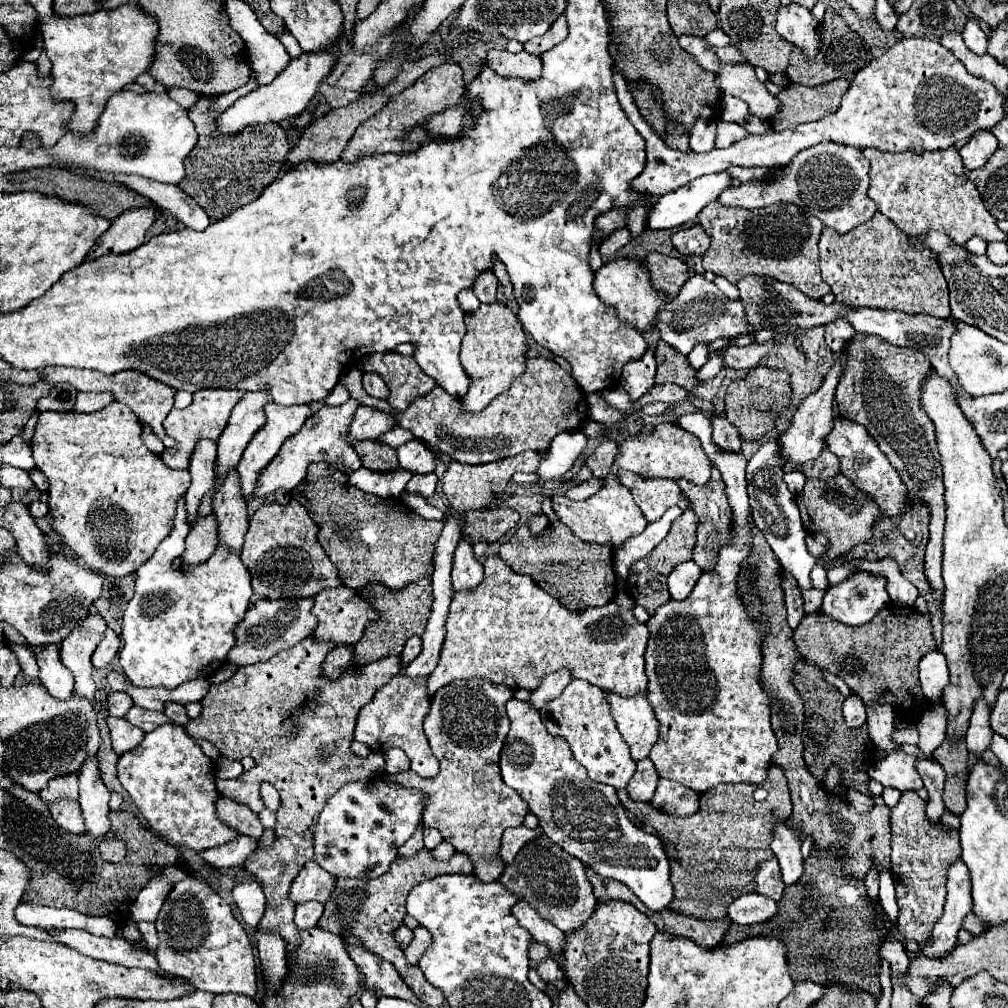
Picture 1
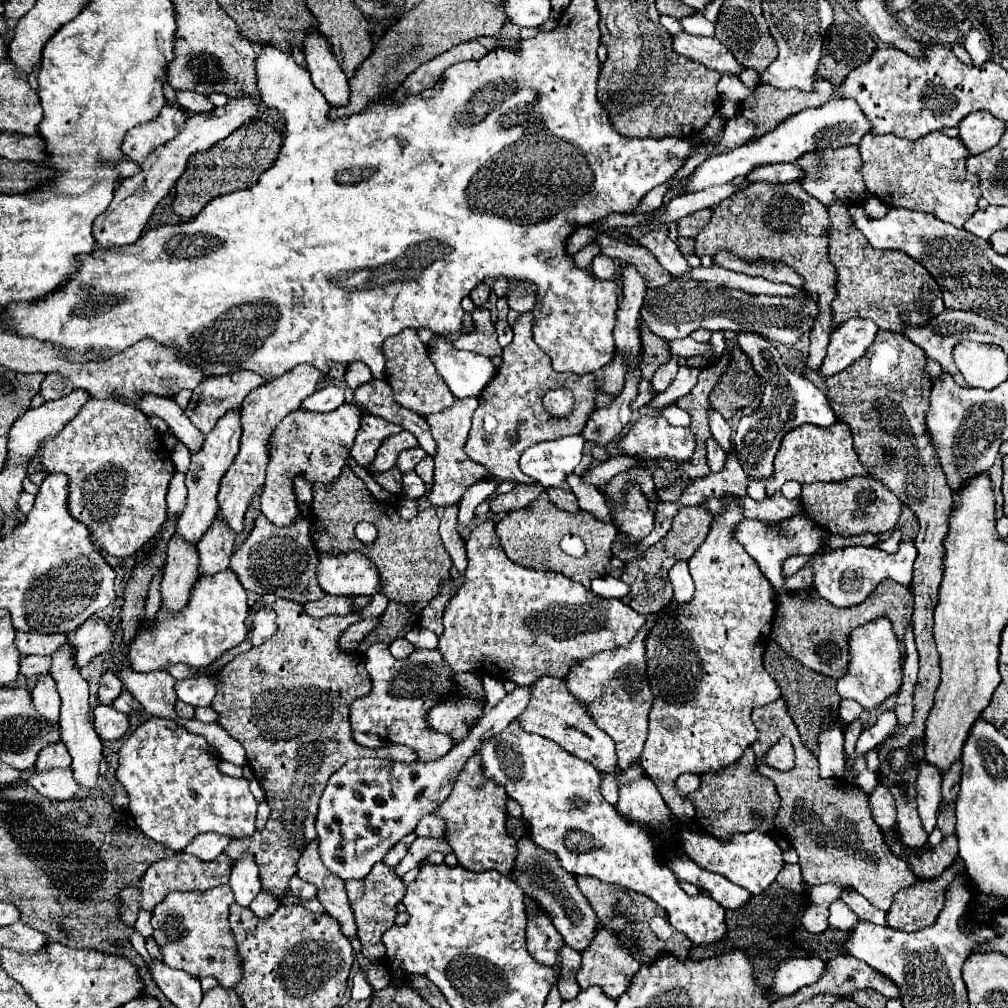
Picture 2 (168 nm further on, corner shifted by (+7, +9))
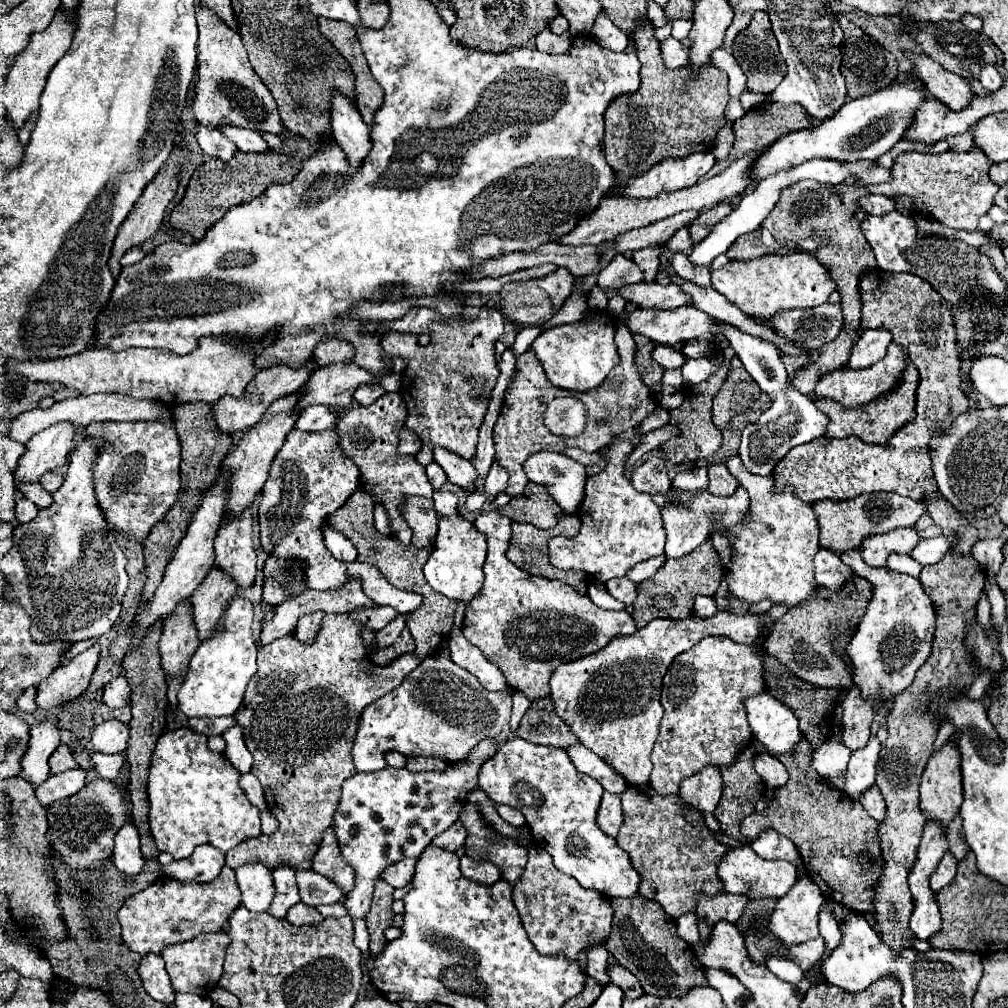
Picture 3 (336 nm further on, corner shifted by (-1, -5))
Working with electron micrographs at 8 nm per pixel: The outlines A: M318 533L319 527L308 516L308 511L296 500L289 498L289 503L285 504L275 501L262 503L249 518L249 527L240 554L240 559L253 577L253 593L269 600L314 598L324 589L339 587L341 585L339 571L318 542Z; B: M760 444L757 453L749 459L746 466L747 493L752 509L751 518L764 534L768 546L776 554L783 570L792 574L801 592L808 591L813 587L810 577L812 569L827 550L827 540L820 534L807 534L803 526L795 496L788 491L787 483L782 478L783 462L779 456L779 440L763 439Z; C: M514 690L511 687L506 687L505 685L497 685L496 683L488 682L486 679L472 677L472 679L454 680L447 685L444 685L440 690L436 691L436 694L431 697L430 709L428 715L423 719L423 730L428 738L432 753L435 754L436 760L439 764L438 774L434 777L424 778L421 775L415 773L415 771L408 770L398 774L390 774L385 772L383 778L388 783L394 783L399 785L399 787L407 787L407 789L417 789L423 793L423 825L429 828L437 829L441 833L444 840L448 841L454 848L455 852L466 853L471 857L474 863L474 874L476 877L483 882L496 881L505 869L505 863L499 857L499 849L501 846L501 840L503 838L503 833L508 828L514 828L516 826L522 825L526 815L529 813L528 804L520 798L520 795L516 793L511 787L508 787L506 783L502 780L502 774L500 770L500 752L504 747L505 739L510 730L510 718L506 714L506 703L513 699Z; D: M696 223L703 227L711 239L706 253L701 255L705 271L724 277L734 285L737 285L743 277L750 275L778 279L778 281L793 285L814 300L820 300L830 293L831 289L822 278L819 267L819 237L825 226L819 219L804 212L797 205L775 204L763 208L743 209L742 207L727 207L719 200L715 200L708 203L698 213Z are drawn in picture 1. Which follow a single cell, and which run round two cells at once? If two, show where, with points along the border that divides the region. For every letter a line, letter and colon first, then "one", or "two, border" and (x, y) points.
A: one
B: two, border (807, 534), (805, 536), (805, 545), (817, 561)
C: one
D: one

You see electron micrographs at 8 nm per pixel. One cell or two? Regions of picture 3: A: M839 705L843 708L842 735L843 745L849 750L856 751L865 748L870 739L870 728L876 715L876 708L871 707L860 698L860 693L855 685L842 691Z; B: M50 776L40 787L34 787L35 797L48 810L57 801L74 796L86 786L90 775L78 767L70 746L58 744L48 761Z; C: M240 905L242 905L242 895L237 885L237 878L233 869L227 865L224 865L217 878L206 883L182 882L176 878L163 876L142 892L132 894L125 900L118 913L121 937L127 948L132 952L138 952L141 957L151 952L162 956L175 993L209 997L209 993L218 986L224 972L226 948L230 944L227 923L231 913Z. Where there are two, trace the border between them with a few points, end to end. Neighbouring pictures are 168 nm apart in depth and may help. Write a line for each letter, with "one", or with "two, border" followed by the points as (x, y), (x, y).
A: one
B: two, border (78, 767), (64, 771), (50, 774)
C: two, border (225, 928), (213, 932), (204, 932), (185, 941), (169, 943), (160, 952), (160, 955)

